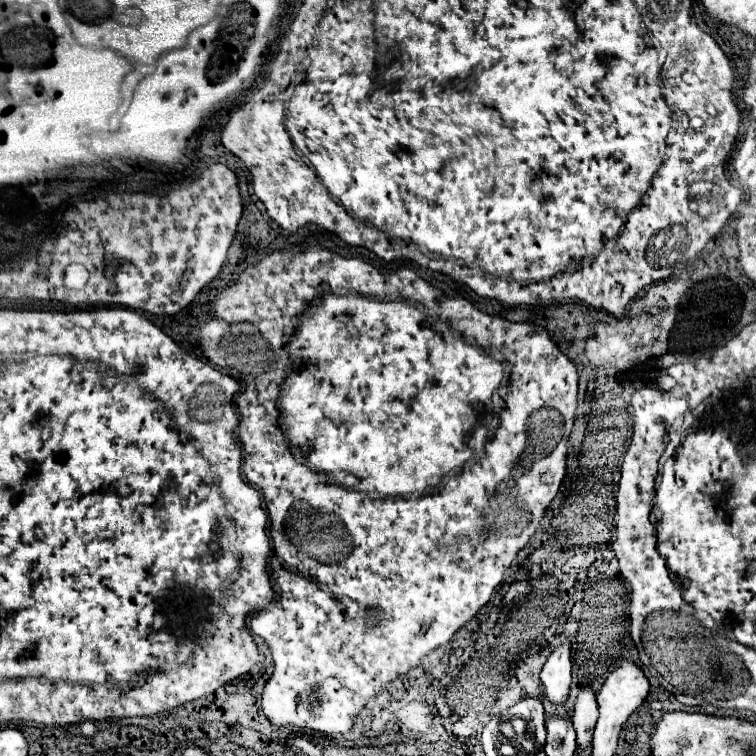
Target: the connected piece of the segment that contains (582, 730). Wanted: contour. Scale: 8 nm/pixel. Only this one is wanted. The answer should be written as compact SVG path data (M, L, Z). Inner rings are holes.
M580 686L576 708L574 708L574 728L576 728L576 740L580 748L586 748L592 742L594 724L598 720L598 704L596 704L596 692L592 686Z

